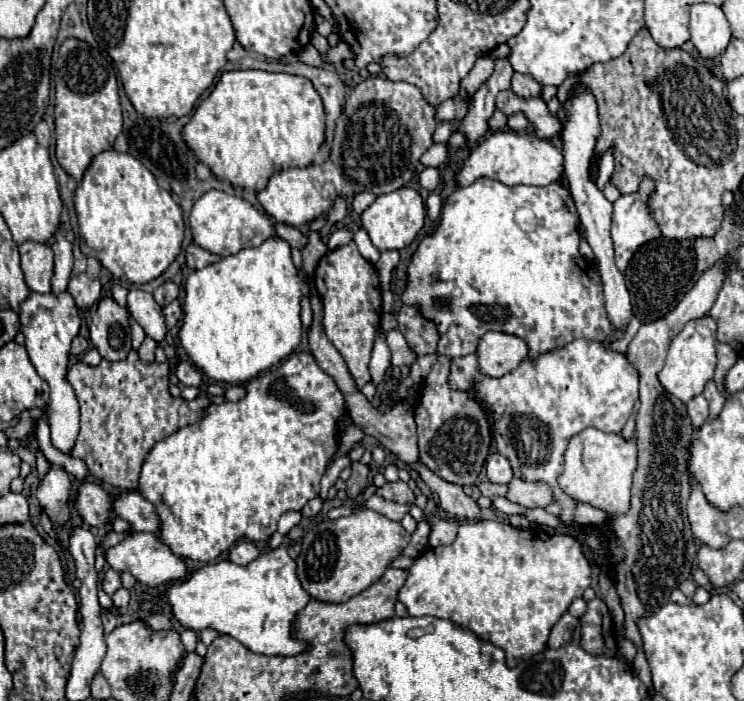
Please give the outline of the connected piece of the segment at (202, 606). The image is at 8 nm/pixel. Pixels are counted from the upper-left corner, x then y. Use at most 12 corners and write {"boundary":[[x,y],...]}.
{"boundary":[[287,545],[165,591],[187,629],[293,657],[309,593]]}

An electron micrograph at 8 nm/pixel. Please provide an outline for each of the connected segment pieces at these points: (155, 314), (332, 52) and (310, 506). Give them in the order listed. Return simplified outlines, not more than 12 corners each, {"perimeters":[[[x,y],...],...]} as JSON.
{"perimeters":[[[131,291],[127,309],[147,337],[165,337],[163,313],[151,293]],[[343,39],[323,55],[323,61],[341,63],[355,59]],[[317,496],[301,510],[304,518],[316,516],[323,501]]]}

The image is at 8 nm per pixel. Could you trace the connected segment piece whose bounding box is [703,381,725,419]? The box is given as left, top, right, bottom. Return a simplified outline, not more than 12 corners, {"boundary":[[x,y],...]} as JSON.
{"boundary":[[711,381],[705,387],[705,399],[709,403],[709,417],[717,419],[725,397]]}

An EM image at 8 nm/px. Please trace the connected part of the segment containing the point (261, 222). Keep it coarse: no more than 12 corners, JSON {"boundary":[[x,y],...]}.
{"boundary":[[205,193],[189,221],[195,243],[221,257],[277,237],[249,201]]}

